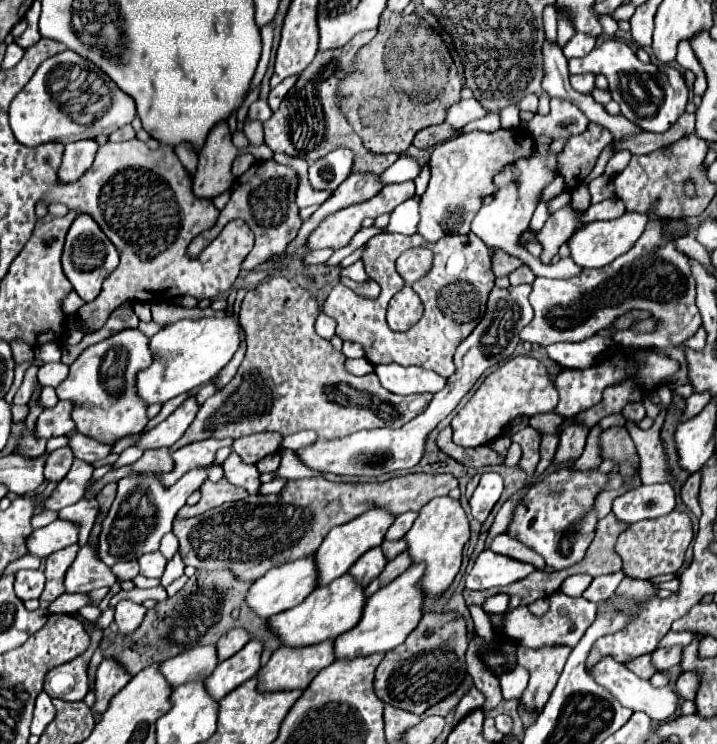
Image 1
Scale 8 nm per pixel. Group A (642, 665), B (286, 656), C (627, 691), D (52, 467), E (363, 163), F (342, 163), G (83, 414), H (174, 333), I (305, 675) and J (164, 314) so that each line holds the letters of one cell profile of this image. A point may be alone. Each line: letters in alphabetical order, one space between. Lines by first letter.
A
B I
C
D
E
F
G
H
J

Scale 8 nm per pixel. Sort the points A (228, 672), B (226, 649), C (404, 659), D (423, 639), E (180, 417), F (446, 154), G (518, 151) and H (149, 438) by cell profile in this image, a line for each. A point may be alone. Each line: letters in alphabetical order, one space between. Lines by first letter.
A
B
C D
E H
F G

